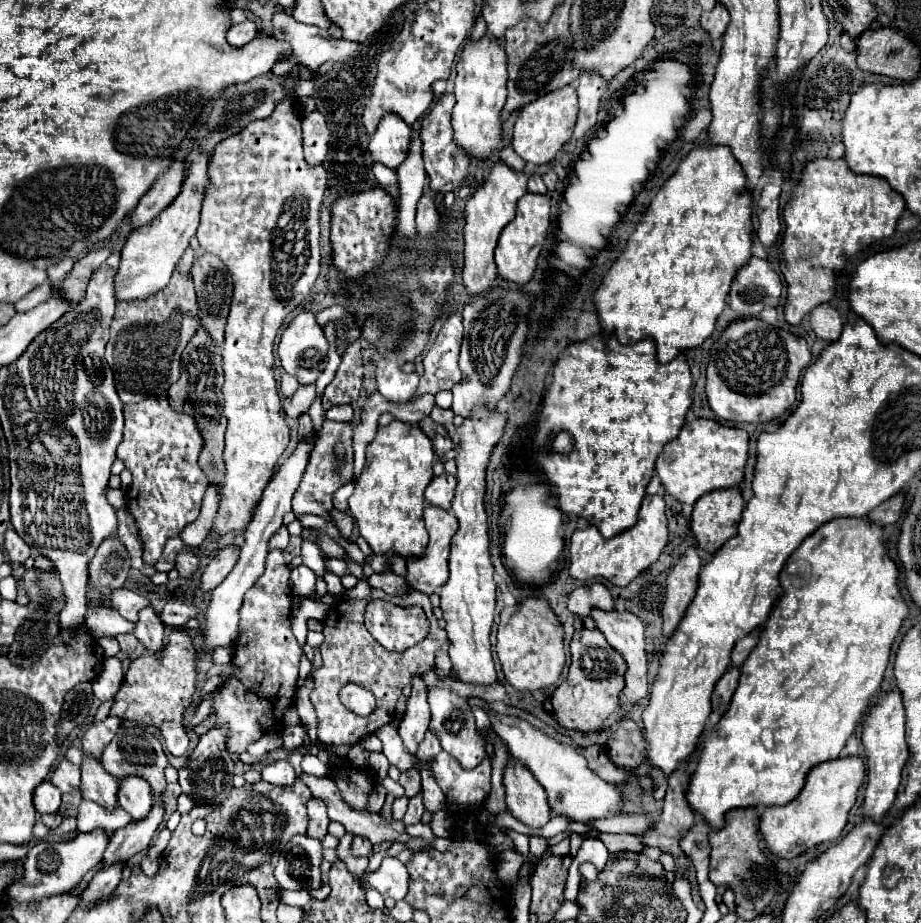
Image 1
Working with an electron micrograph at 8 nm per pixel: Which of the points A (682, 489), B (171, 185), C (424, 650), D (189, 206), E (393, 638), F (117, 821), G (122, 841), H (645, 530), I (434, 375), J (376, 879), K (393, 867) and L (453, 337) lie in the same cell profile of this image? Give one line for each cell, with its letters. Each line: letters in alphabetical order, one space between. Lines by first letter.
A
B
C
D
E
F
G
H
I L
J K

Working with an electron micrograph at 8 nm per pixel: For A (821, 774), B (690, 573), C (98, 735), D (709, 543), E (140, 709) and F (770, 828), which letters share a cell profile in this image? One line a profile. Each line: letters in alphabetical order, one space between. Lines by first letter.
A F
B
C
D
E

